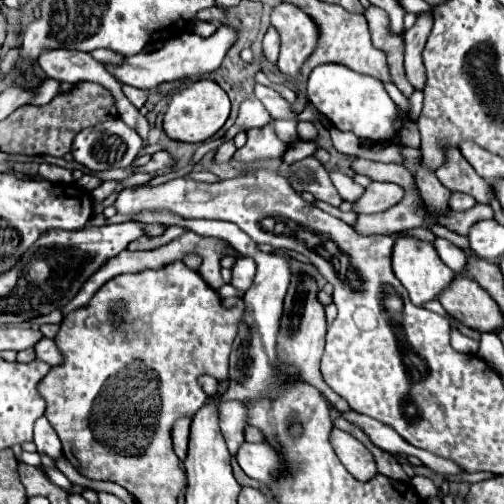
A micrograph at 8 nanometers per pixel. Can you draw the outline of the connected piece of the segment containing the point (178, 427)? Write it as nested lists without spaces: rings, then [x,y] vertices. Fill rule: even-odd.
[[[181,417],[172,429],[173,449],[182,462],[187,456],[191,421],[192,417]]]

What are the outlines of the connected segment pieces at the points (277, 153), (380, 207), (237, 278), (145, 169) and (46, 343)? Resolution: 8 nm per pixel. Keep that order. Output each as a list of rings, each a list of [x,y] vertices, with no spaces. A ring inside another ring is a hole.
[[[271,119],[267,125],[263,127],[255,127],[247,131],[247,143],[235,151],[233,159],[239,163],[257,163],[257,161],[271,161],[271,159],[279,159],[287,145],[277,137],[275,127],[273,127],[275,119]]]
[[[371,183],[365,195],[355,203],[355,213],[379,213],[387,211],[403,199],[403,189],[395,183]]]
[[[237,259],[231,267],[231,285],[239,291],[247,291],[255,277],[255,261],[253,259]]]
[[[157,151],[157,153],[153,153],[151,160],[146,165],[131,165],[129,168],[134,173],[151,173],[163,169],[163,167],[171,167],[171,163],[173,163],[173,159],[171,159],[171,155],[167,151]]]
[[[43,337],[41,341],[37,341],[37,345],[35,345],[33,349],[35,349],[35,355],[37,355],[39,361],[45,361],[45,363],[49,363],[49,365],[59,365],[59,363],[61,363],[61,357],[59,357],[61,353],[59,353],[59,349],[55,347],[53,339]]]

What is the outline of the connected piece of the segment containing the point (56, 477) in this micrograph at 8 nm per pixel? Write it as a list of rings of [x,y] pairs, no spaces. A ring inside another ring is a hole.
[[[42,466],[45,473],[47,473],[47,476],[53,483],[55,483],[57,486],[65,489],[66,491],[69,491],[72,488],[72,483],[68,480],[68,478],[60,472],[56,467],[47,467]]]

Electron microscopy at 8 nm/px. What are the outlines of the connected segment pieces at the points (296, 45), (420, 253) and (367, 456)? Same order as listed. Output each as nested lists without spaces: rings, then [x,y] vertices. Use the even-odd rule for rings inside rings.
[[[293,3],[277,5],[271,13],[271,23],[281,33],[281,71],[289,77],[299,77],[301,67],[319,43],[319,25]]]
[[[401,237],[401,239],[395,241],[393,273],[397,275],[397,279],[407,289],[407,293],[411,297],[411,303],[417,305],[417,307],[423,307],[425,303],[437,299],[449,287],[449,283],[455,279],[455,273],[439,259],[439,255],[437,255],[437,251],[431,243],[411,239],[411,237]]]
[[[333,427],[331,431],[331,445],[339,457],[339,461],[345,465],[345,469],[359,481],[369,481],[377,475],[377,467],[373,461],[373,455],[349,433]]]

